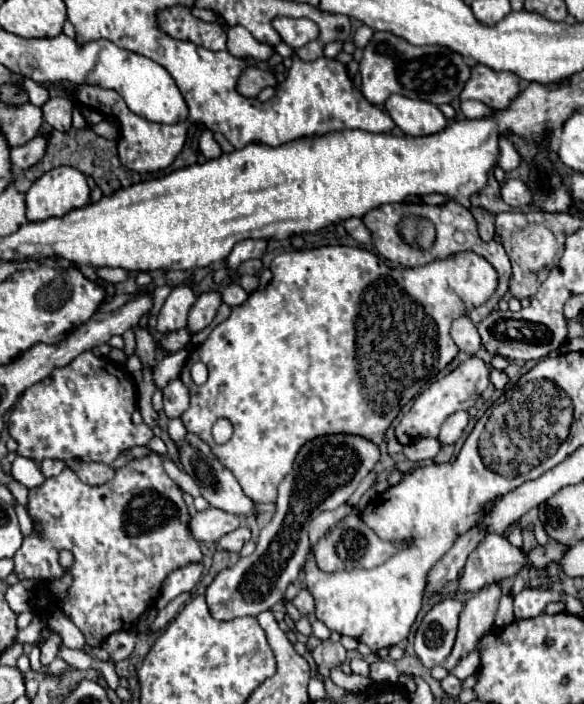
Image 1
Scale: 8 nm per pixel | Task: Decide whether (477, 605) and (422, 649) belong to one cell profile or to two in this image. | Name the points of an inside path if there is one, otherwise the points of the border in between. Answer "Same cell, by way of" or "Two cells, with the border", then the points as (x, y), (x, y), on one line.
Two cells, with the border (442, 665), (453, 650), (456, 632), (458, 631), (458, 620), (462, 613), (464, 602)

